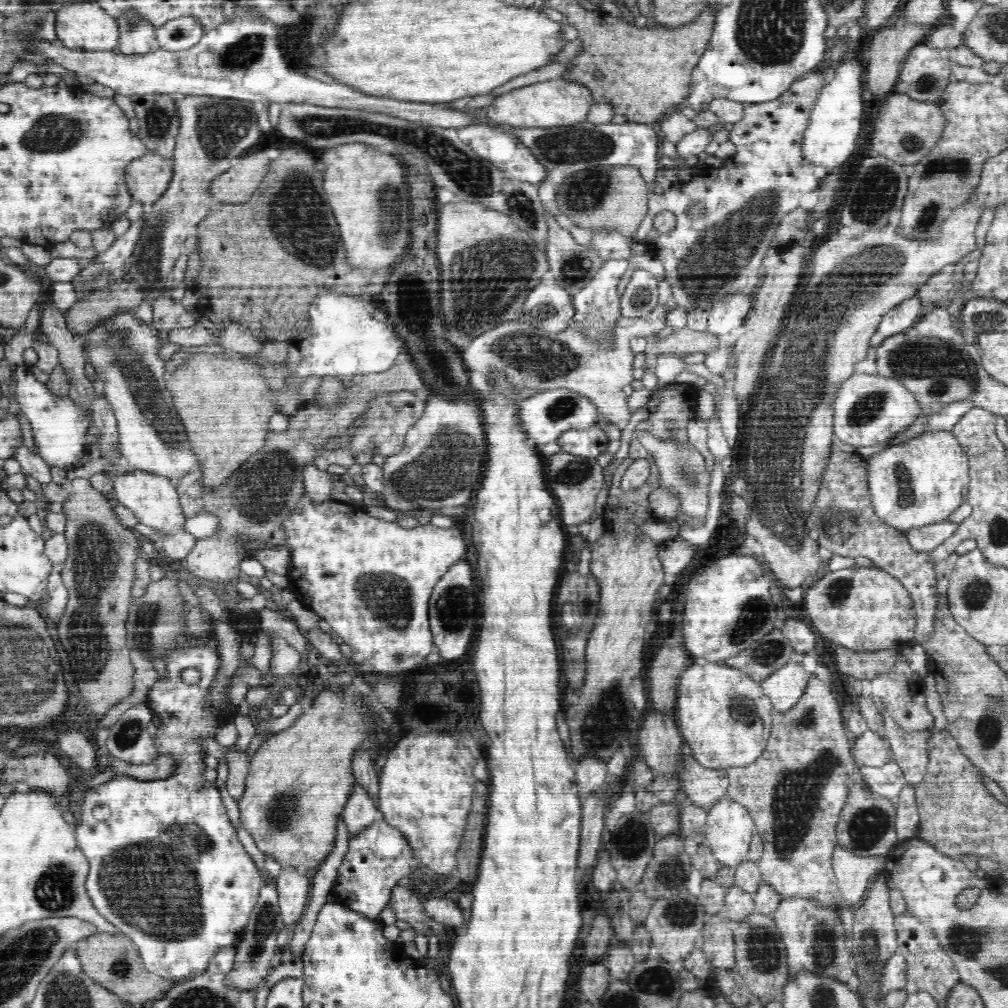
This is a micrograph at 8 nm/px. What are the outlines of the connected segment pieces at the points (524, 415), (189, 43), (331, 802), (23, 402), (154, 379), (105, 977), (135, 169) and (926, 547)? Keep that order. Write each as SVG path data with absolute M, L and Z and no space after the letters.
M552 388L547 392L537 393L531 398L526 398L523 404L520 404L519 410L523 431L530 440L541 446L555 441L566 431L596 426L598 416L595 402L568 388Z
M180 16L168 20L164 26L156 29L156 38L161 48L170 52L188 50L204 36L203 28L191 16Z
M328 690L322 691L315 699L308 714L300 715L288 730L274 734L254 754L245 781L246 786L238 802L240 822L264 854L274 858L281 866L291 864L311 872L335 846L338 820L343 817L344 806L351 799L351 792L357 781L352 771L352 760L356 756L354 752L368 740L368 730L372 730L374 722L372 718L362 716L364 712L372 710L366 708L362 696L352 706L346 706L342 702L342 694Z
M31 366L18 368L17 378L20 409L33 428L33 438L39 449L38 455L52 467L64 469L78 463L90 450L85 434L92 424L92 412L80 409L70 397L56 397L46 384L34 377Z
M124 310L110 315L100 326L84 334L86 346L83 347L87 362L94 368L98 378L104 382L104 398L110 402L110 409L114 412L119 430L119 450L125 464L130 470L146 471L170 478L174 474L187 474L196 470L198 462L196 456L190 452L190 444L180 424L180 417L168 392L166 382L166 361L160 355L159 337L152 327L145 326L133 312Z
M122 932L93 933L92 936L78 941L74 947L83 971L126 1003L140 1003L147 1007L155 999L161 999L164 992L171 987L168 979L162 979L148 972L140 958L137 946L131 941L131 937Z
M147 153L139 159L132 160L126 168L127 191L131 193L134 202L142 202L149 208L167 190L173 175L174 160L168 156L158 156L154 153Z
M942 521L941 523L913 528L906 533L912 549L917 552L931 553L934 548L940 546L949 536L952 536L957 528L958 525L954 522Z

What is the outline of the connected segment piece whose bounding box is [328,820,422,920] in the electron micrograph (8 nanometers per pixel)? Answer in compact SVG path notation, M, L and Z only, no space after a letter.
M386 821L372 822L367 829L349 837L348 848L338 868L338 878L330 889L328 902L342 904L368 920L378 920L378 914L391 898L391 891L403 877L408 877L419 866L414 860L411 846L402 832Z

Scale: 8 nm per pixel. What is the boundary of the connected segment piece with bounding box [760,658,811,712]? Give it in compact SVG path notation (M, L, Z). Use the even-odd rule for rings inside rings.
M798 658L788 662L760 683L764 694L771 700L773 710L790 710L802 698L811 674L802 667Z

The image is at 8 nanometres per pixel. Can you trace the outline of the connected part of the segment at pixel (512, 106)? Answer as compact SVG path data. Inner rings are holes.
M562 78L537 82L530 86L515 88L496 97L492 104L485 106L483 114L498 124L516 128L550 128L552 126L573 125L587 120L590 107L594 104L592 93L584 85Z

